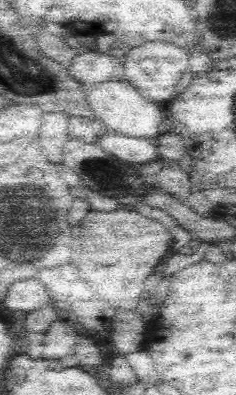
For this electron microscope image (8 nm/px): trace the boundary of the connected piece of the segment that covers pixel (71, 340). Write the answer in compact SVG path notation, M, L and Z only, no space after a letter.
M56 321L46 333L44 333L44 357L46 359L60 359L66 355L72 355L76 339L78 339L78 331L64 323L64 321Z

